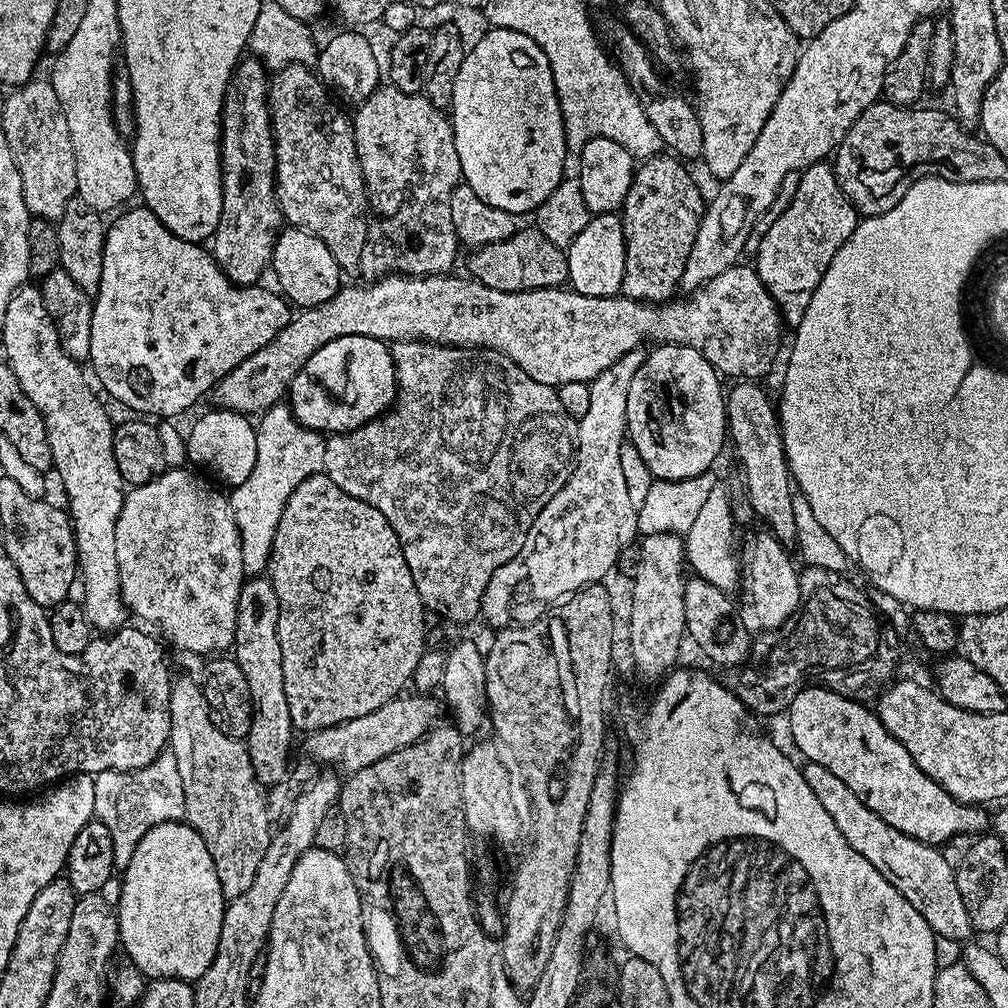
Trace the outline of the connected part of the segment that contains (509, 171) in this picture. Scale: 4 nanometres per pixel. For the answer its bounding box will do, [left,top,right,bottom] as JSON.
[450,27,570,214]

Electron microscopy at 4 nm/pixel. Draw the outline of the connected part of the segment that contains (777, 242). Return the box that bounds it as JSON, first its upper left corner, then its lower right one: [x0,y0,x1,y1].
[754,163,857,330]

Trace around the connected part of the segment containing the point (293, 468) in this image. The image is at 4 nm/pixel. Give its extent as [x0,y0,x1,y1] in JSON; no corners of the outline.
[230,403,326,577]

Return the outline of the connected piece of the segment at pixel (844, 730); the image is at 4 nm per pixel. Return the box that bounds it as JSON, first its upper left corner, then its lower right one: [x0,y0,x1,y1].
[788,688,990,846]

